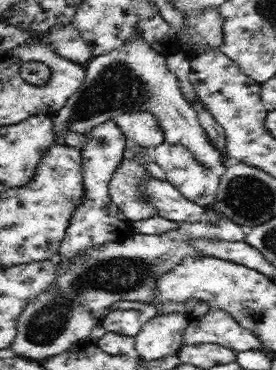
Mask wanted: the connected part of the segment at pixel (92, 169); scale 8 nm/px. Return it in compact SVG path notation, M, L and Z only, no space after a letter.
M114 119L91 126L83 133L84 138L79 146L82 163L82 194L72 209L59 251L59 254L66 257L71 257L96 243L118 241L131 234L129 220L117 209L109 195L109 183L116 165L123 159L127 136Z

